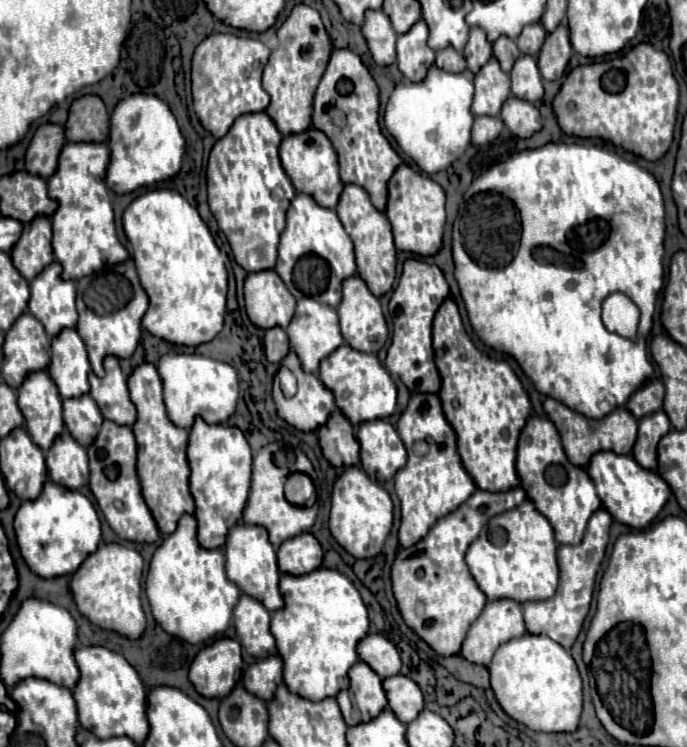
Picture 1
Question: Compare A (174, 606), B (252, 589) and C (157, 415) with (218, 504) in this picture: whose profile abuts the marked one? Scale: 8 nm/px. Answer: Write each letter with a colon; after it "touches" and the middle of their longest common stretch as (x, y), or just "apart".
A: touches (198, 539)
B: touches (229, 532)
C: touches (190, 473)

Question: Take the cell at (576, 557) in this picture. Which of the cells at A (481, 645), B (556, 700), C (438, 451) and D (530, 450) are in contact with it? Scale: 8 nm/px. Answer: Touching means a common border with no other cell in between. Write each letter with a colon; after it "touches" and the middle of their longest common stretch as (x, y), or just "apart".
A: touches (523, 617)
B: touches (551, 639)
C: apart
D: touches (584, 533)

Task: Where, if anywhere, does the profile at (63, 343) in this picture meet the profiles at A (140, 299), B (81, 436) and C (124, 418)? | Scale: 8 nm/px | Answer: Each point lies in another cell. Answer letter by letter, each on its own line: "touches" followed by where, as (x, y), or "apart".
A: touches (85, 347)
B: touches (76, 397)
C: touches (88, 381)

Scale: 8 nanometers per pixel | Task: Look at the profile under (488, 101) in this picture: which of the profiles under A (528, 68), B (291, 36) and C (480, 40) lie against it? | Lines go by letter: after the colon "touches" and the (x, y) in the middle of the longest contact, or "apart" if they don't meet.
A: touches (510, 83)
B: apart
C: touches (483, 65)

